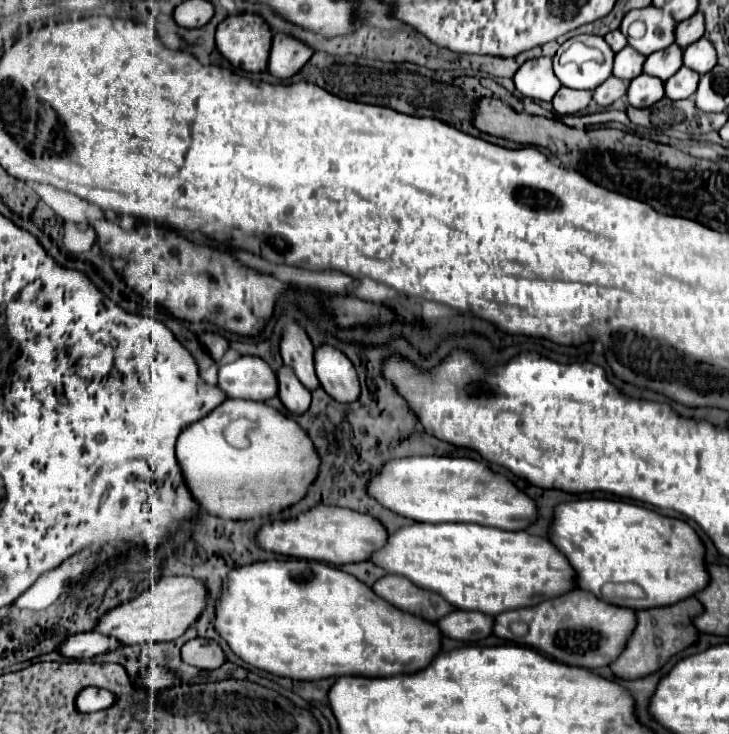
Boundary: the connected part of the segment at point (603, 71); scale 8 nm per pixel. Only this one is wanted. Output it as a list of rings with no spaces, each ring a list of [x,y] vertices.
[[[577,36],[575,40],[583,42],[585,46],[593,46],[593,48],[599,48],[605,56],[603,64],[597,64],[597,62],[591,62],[589,66],[585,64],[583,68],[577,68],[577,70],[565,70],[565,66],[561,68],[557,64],[557,78],[561,80],[563,86],[569,86],[569,88],[577,88],[577,90],[595,90],[605,78],[611,76],[611,68],[613,68],[613,50],[607,46],[607,42],[601,38],[601,36]]]

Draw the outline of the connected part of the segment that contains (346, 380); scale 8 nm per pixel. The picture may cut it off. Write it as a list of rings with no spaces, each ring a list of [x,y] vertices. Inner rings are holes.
[[[335,346],[315,348],[315,372],[325,392],[337,402],[353,402],[359,396],[359,378],[349,358]]]

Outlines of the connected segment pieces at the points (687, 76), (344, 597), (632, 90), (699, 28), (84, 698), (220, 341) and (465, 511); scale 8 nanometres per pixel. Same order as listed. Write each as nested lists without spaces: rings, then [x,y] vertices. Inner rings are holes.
[[[683,66],[683,68],[679,68],[679,72],[675,76],[671,76],[665,82],[665,96],[669,100],[689,98],[697,90],[697,82],[699,82],[699,74],[689,70],[687,66]]]
[[[265,560],[233,568],[223,578],[223,594],[217,598],[213,628],[243,662],[295,680],[321,680],[343,674],[377,678],[417,672],[441,648],[441,632],[435,624],[397,610],[355,576],[309,560]]]
[[[641,74],[629,82],[629,88],[627,88],[629,106],[649,108],[655,102],[659,102],[661,98],[663,98],[663,82],[661,80]]]
[[[697,12],[695,16],[691,16],[689,20],[685,22],[679,22],[677,28],[675,28],[675,42],[681,50],[685,50],[689,44],[697,42],[705,32],[705,26],[703,26],[703,14]]]
[[[85,688],[76,699],[77,708],[83,713],[96,712],[109,708],[115,702],[115,696],[103,688]]]
[[[203,334],[203,336],[199,336],[199,340],[201,340],[201,344],[205,346],[205,350],[209,352],[209,356],[215,362],[219,362],[223,358],[223,354],[225,354],[225,350],[229,346],[227,340],[223,336],[217,336],[217,334]]]
[[[407,456],[387,460],[381,470],[377,470],[369,484],[365,484],[367,494],[377,500],[383,508],[411,518],[415,522],[475,522],[481,526],[493,526],[501,530],[523,530],[537,518],[535,502],[515,488],[505,476],[489,470],[485,462],[453,456]]]

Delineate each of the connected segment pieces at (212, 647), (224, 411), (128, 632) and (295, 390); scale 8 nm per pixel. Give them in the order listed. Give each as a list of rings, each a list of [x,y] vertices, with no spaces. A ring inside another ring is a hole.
[[[195,638],[181,648],[181,660],[201,670],[215,670],[225,662],[225,656],[217,642]]]
[[[225,400],[179,434],[177,462],[201,510],[221,518],[247,520],[265,512],[281,512],[301,500],[317,476],[319,456],[305,430],[275,408],[253,400]],[[237,418],[249,418],[257,424],[247,434],[247,448],[233,448],[223,436],[227,424]]]
[[[163,576],[155,584],[151,584],[149,590],[107,610],[97,620],[93,632],[101,632],[103,636],[115,638],[121,646],[175,640],[195,622],[195,618],[205,608],[205,594],[207,594],[205,586],[199,580],[187,576],[173,576],[173,578]]]
[[[281,366],[277,370],[277,382],[279,382],[279,398],[283,406],[293,414],[303,414],[311,404],[311,392],[299,382],[293,368]]]

